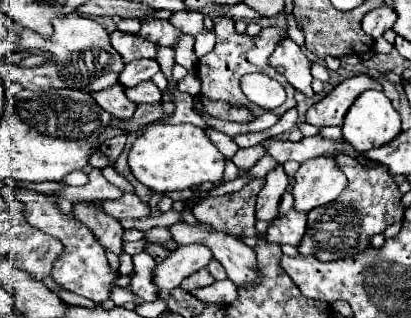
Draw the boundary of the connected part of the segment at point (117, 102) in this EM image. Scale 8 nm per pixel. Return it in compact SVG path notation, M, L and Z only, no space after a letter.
M118 82L106 90L100 90L100 92L90 92L90 96L98 102L100 108L104 108L106 112L110 112L112 116L118 116L118 118L130 118L134 114L134 108L136 104L128 100L126 96L126 88Z

